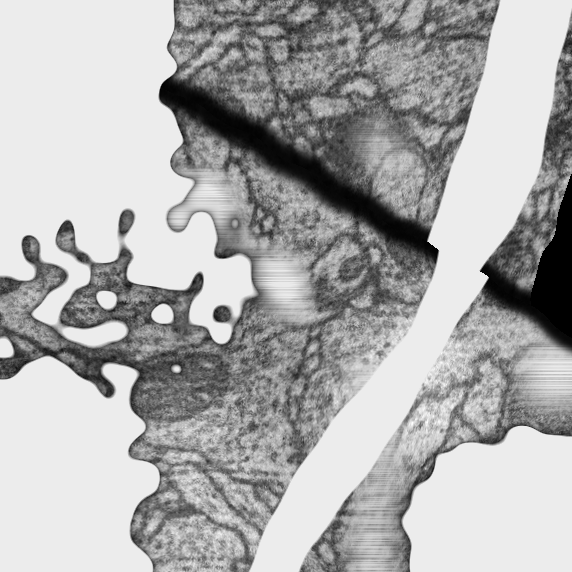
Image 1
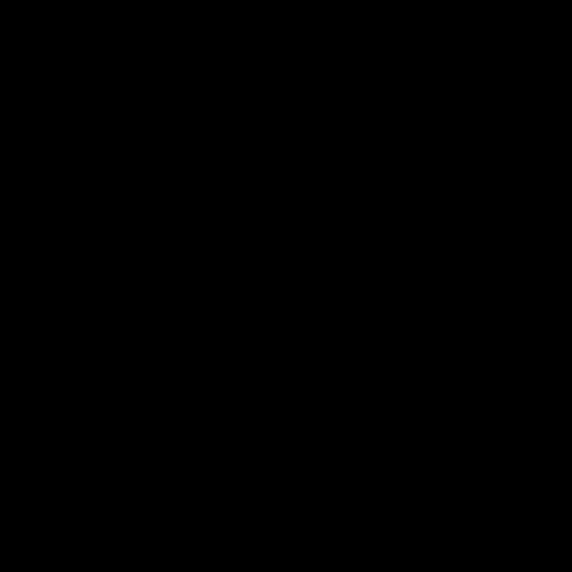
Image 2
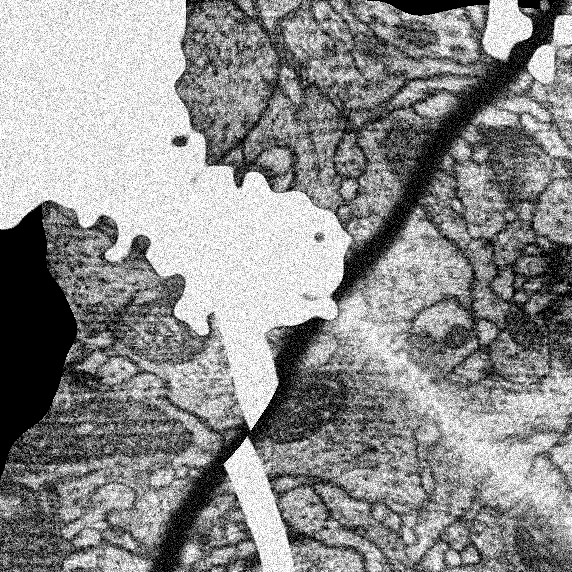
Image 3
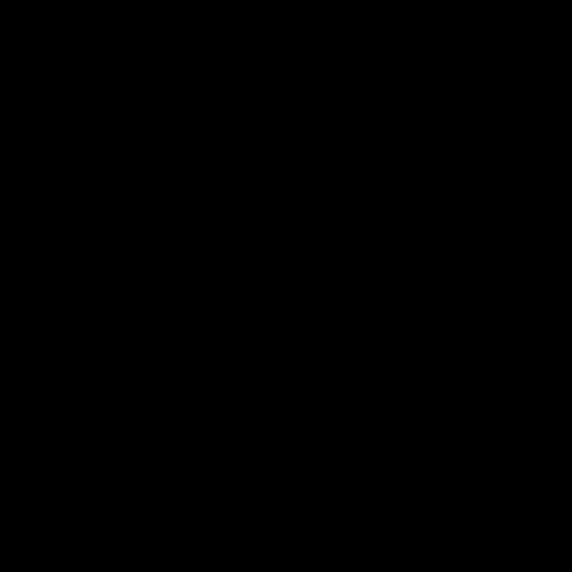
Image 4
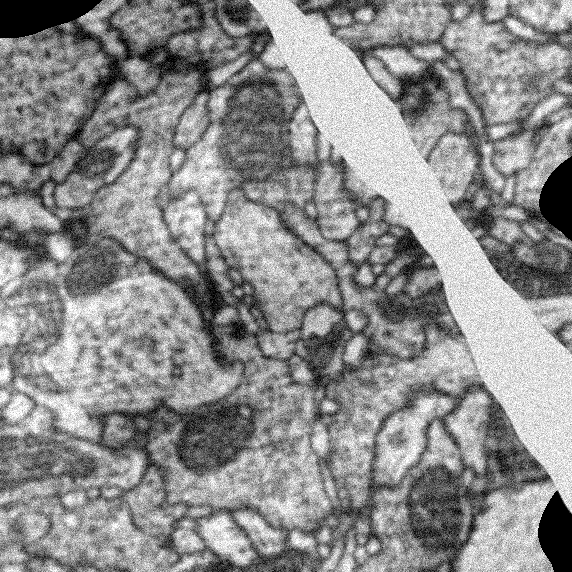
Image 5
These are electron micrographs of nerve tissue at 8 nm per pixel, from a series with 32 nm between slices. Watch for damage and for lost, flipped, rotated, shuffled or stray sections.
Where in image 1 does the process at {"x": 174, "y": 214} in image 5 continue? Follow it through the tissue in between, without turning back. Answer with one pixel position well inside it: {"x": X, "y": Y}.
{"x": 210, "y": 148}

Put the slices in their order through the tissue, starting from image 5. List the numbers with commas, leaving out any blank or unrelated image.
5, 3, 1

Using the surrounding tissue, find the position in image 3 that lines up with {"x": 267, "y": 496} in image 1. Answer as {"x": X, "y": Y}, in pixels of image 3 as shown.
{"x": 388, "y": 514}

